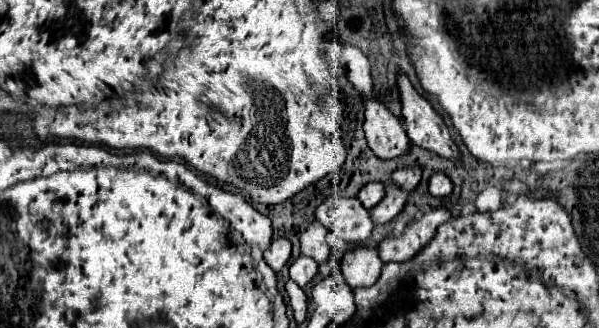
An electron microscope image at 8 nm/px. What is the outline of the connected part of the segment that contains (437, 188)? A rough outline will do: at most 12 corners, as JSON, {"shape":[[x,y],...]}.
{"shape":[[442,173],[430,179],[430,193],[434,197],[448,197],[452,181]]}

